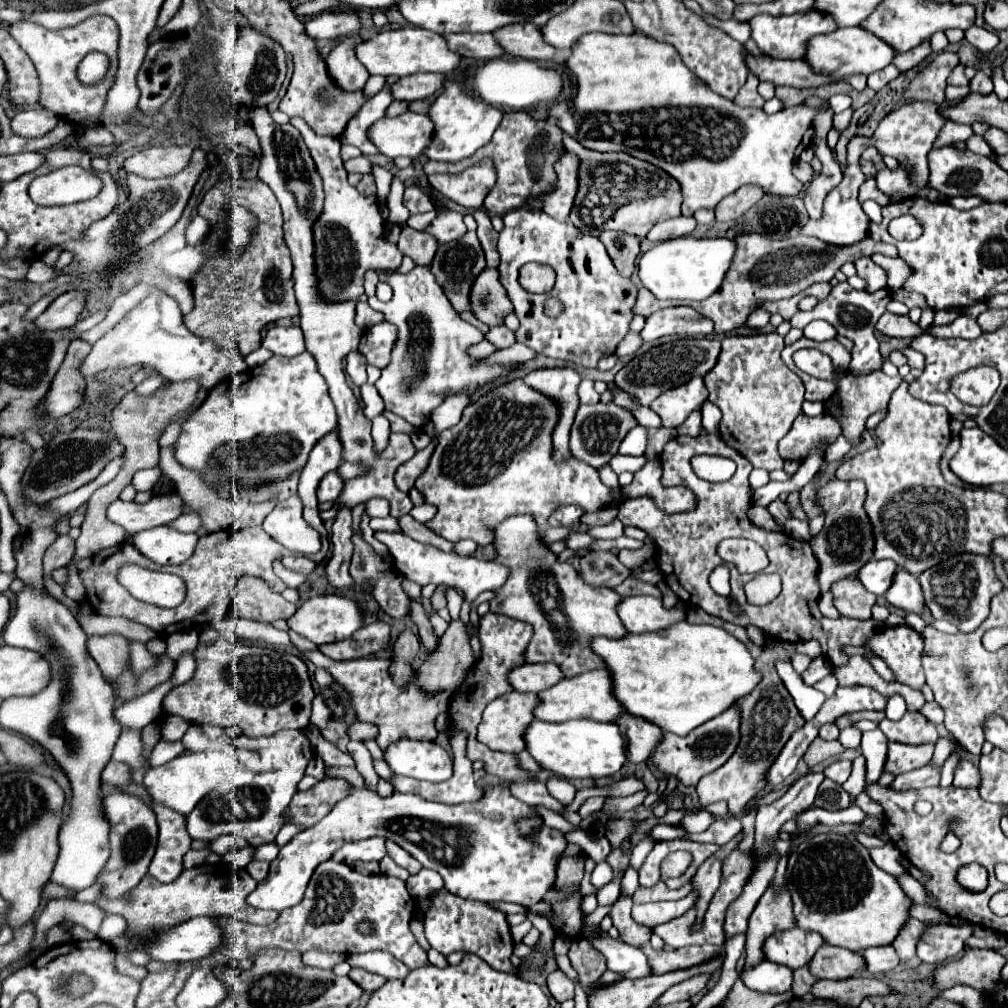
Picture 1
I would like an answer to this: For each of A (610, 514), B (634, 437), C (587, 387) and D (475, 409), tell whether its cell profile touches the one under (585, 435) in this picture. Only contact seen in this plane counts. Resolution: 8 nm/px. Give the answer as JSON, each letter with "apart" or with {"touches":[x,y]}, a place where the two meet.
{"A":"apart","B":{"touches":[624,437]},"C":{"touches":[590,404]},"D":{"touches":[585,462]}}

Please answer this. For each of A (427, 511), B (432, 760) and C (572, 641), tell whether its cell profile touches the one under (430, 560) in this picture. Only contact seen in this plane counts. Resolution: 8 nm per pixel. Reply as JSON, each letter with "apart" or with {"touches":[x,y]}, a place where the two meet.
{"A":"apart","B":"apart","C":{"touches":[508,577]}}

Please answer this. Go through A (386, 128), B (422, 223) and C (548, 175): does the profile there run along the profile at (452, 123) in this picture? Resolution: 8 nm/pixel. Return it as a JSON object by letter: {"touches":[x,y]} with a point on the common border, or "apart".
{"A":{"touches":[433,136]},"B":"apart","C":{"touches":[491,136]}}

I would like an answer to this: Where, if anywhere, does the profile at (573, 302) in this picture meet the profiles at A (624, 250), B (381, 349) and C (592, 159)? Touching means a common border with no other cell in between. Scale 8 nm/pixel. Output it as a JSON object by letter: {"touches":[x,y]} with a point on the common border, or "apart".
{"A":{"touches":[611,258]},"B":"apart","C":{"touches":[581,229]}}

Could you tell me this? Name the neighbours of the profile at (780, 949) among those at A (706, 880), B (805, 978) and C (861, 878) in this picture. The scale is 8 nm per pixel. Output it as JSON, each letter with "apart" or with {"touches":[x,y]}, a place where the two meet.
{"A":"apart","B":{"touches":[800,967]},"C":{"touches":[813,931]}}

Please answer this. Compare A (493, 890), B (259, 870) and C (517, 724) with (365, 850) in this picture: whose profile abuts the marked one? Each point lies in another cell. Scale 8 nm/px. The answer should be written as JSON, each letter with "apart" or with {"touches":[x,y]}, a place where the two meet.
{"A":{"touches":[357,839]},"B":"apart","C":"apart"}

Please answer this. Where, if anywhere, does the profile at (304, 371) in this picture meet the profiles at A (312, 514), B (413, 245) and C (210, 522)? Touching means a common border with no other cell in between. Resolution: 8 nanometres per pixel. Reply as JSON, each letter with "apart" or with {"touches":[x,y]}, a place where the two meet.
{"A":{"touches":[314,447]},"B":"apart","C":{"touches":[188,467]}}

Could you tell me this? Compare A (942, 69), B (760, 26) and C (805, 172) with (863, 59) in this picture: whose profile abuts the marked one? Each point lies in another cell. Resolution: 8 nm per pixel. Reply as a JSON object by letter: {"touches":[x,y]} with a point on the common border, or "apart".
{"A":"apart","B":{"touches":[816,35]},"C":"apart"}

